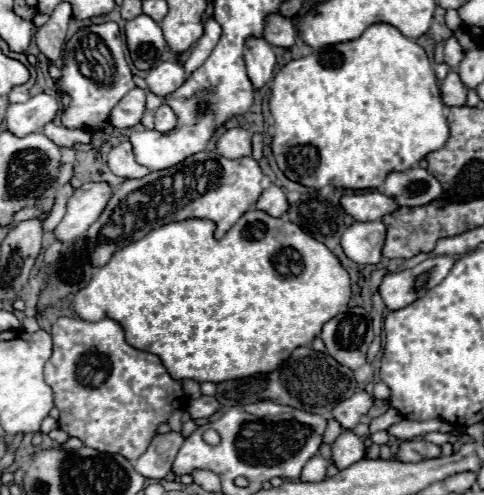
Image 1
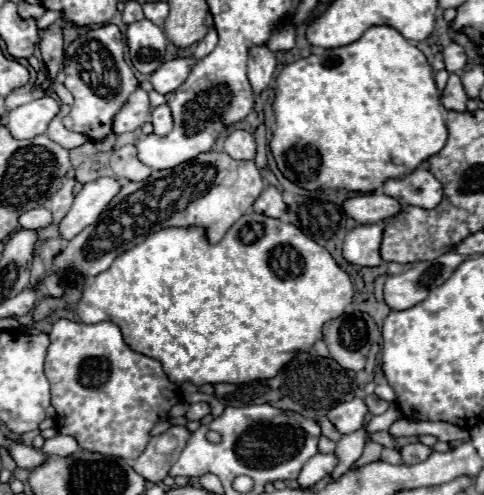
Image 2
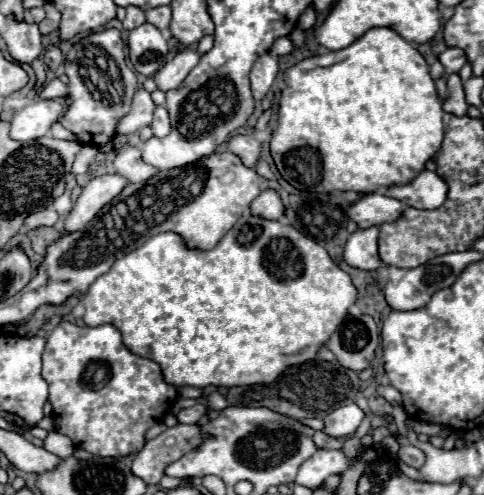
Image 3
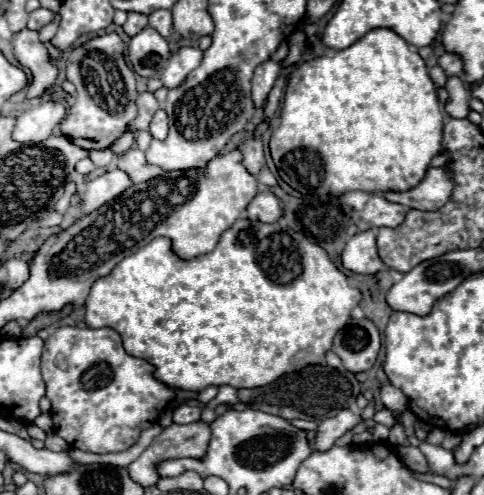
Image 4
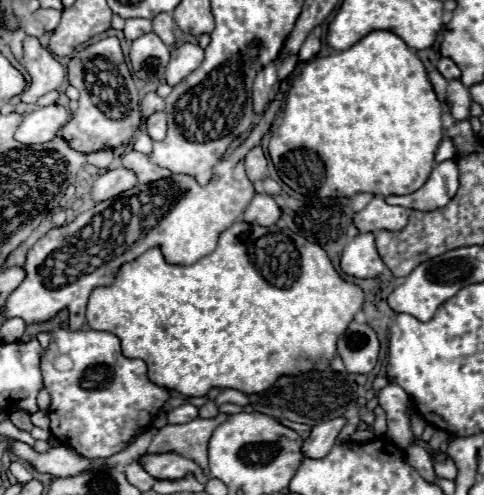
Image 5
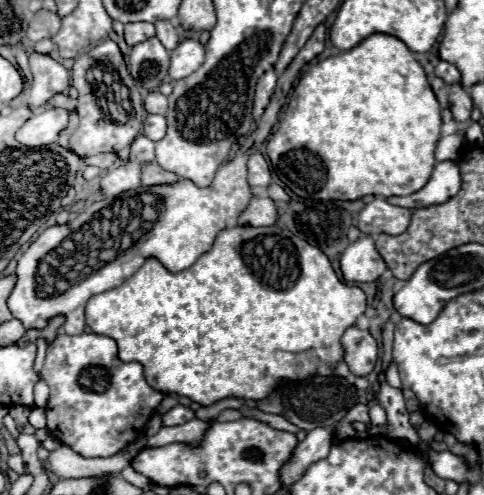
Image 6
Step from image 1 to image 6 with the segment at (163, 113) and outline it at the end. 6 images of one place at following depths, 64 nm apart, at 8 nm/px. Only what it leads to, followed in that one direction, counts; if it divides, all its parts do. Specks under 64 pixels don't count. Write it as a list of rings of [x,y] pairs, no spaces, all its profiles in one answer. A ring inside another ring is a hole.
[[[148,116],[146,118],[146,124],[144,124],[144,134],[150,138],[150,140],[162,140],[164,134],[166,134],[166,118],[164,116]]]

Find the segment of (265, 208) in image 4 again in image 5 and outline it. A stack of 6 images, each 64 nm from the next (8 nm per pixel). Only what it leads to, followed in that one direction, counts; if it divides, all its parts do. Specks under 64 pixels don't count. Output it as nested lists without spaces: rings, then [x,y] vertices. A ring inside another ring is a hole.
[[[256,194],[244,212],[246,224],[272,226],[280,218],[280,208],[270,194]]]

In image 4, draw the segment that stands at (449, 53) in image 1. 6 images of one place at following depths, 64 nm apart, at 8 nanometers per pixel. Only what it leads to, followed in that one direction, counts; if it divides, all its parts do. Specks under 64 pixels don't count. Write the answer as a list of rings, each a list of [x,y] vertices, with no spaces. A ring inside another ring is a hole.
[[[442,54],[438,58],[438,66],[446,72],[446,76],[460,76],[462,74],[462,60],[456,54]]]

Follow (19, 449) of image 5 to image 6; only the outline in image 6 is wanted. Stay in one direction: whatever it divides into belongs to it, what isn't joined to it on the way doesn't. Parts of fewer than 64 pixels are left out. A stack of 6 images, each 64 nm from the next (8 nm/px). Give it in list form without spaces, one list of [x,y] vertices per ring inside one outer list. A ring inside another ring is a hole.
[[[138,436],[132,444],[120,450],[116,456],[108,458],[82,458],[68,446],[60,446],[50,452],[50,470],[60,478],[84,478],[84,476],[100,476],[100,474],[120,474],[130,460],[148,446],[148,436]]]

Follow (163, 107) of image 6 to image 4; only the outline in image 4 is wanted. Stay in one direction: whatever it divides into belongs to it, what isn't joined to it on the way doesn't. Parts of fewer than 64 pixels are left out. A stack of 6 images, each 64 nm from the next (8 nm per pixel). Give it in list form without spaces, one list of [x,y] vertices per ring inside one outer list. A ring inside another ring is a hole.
[[[142,92],[136,100],[138,104],[138,116],[132,122],[132,130],[148,130],[148,124],[154,116],[154,112],[160,108],[160,102],[154,98],[152,92]]]

